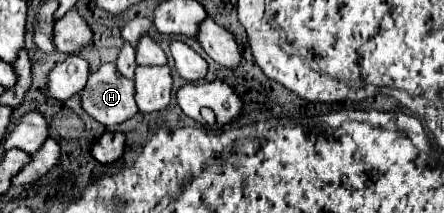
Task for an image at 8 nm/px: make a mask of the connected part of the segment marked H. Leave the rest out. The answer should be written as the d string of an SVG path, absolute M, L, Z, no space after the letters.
M114 63L102 65L90 73L86 87L80 93L82 109L104 127L114 127L138 113L134 101L134 83L116 73Z

